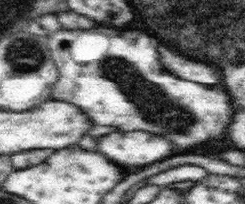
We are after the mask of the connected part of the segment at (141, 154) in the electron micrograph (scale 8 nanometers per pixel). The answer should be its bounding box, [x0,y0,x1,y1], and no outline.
[98,131,175,165]

